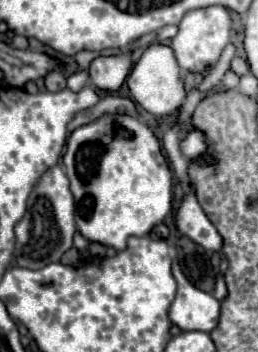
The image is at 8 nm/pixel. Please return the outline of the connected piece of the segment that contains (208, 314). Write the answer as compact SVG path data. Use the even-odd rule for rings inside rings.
M177 259L173 261L172 274L177 283L177 292L173 304L169 306L169 320L181 330L211 332L217 326L219 300L189 284Z

